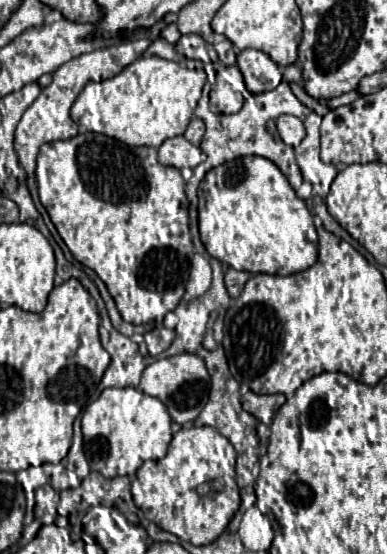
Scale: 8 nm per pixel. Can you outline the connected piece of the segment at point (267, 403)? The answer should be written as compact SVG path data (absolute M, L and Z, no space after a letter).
M246 392L242 396L242 408L250 412L254 418L258 418L264 424L270 424L274 414L280 410L280 406L286 402L282 394L270 394L270 396L260 396L254 392Z

